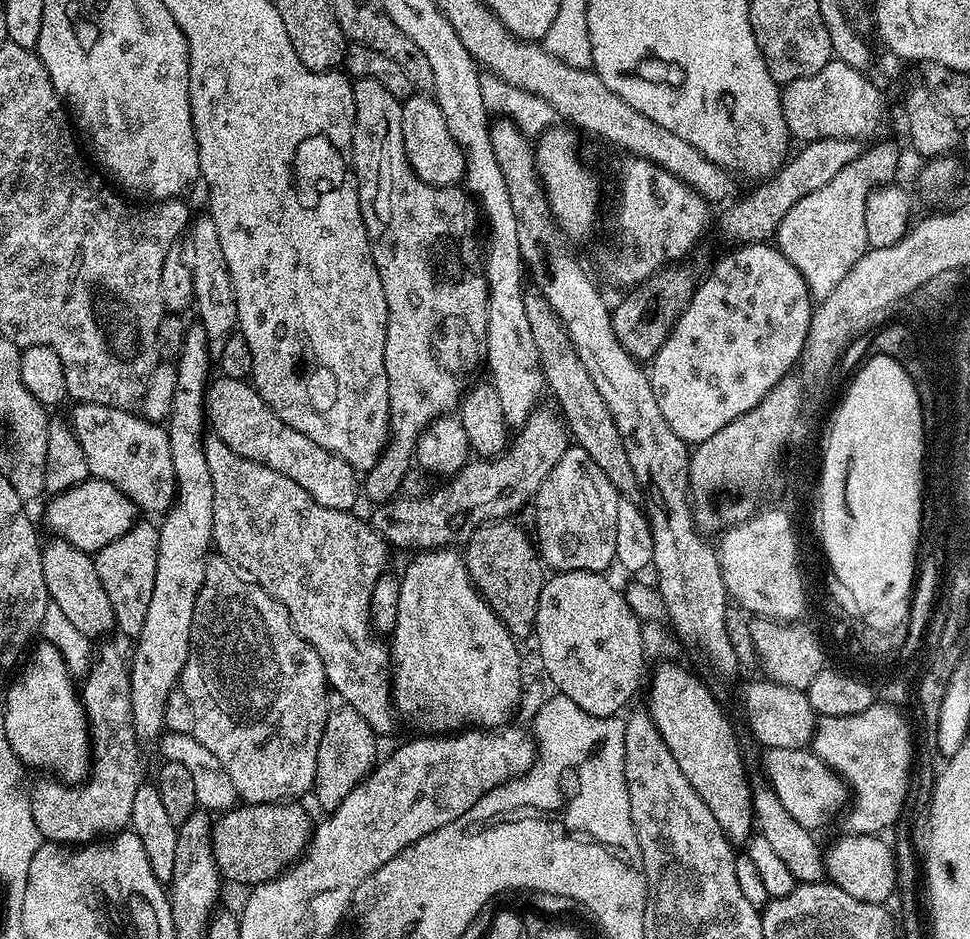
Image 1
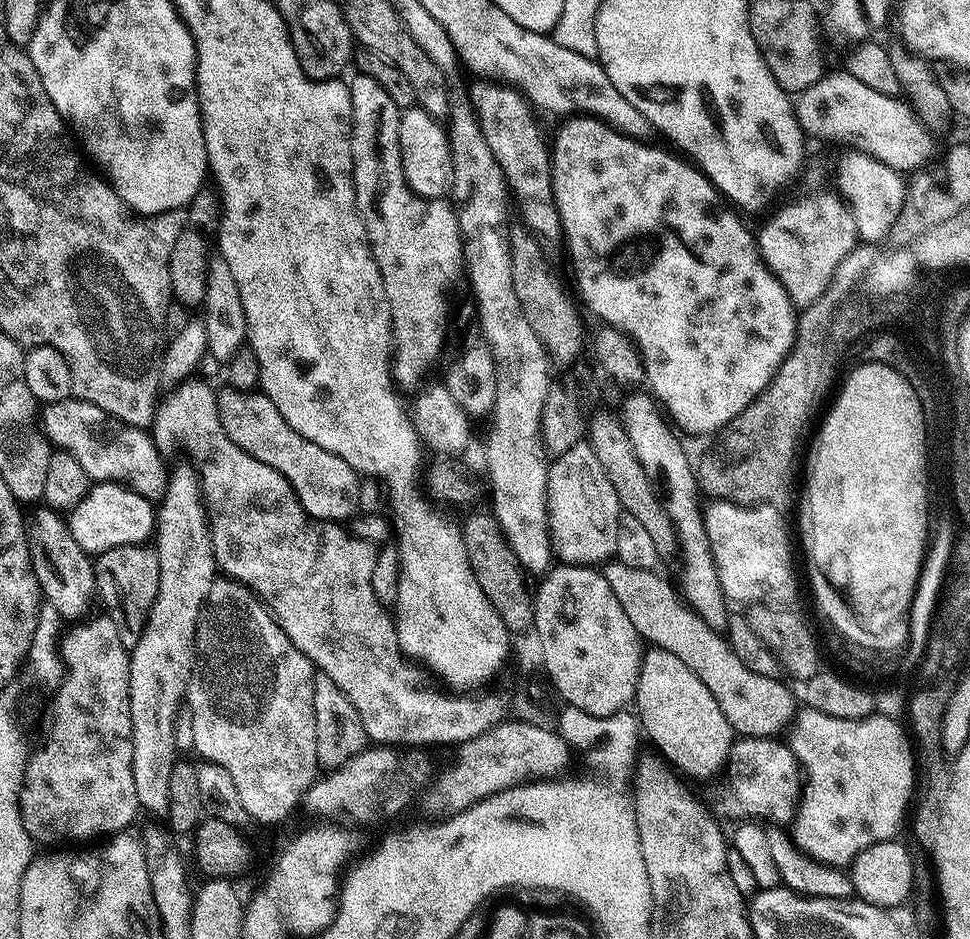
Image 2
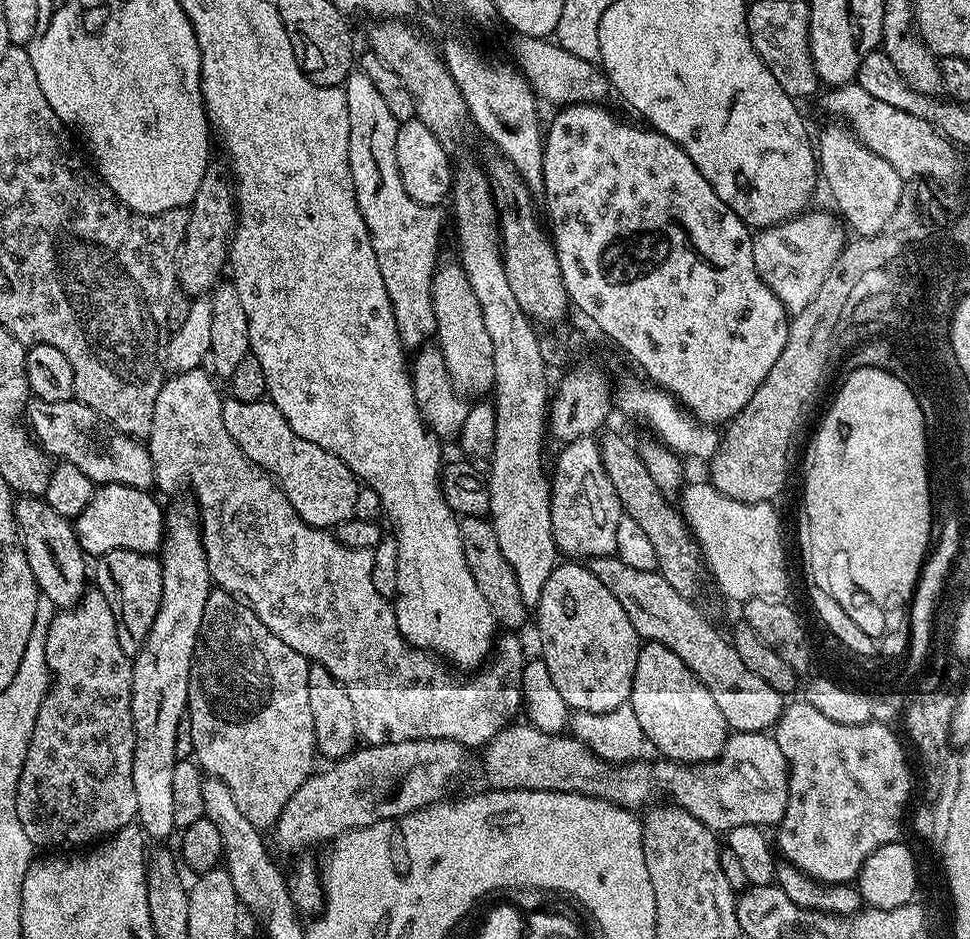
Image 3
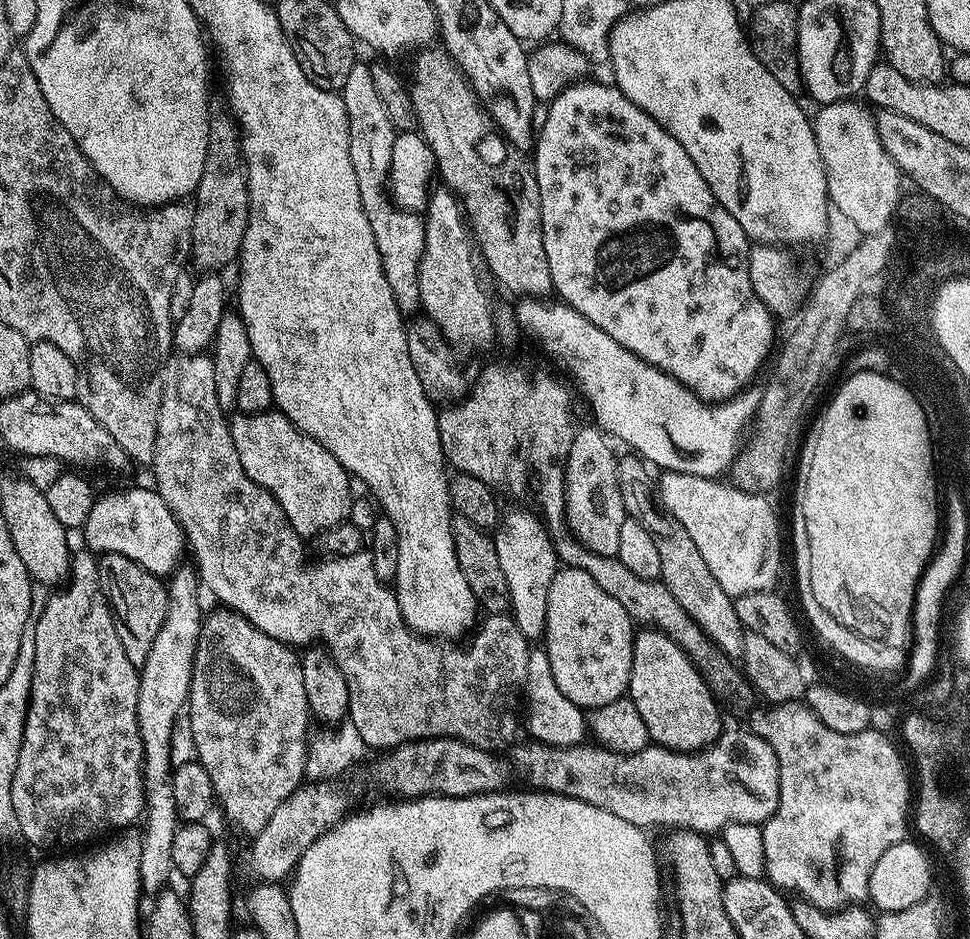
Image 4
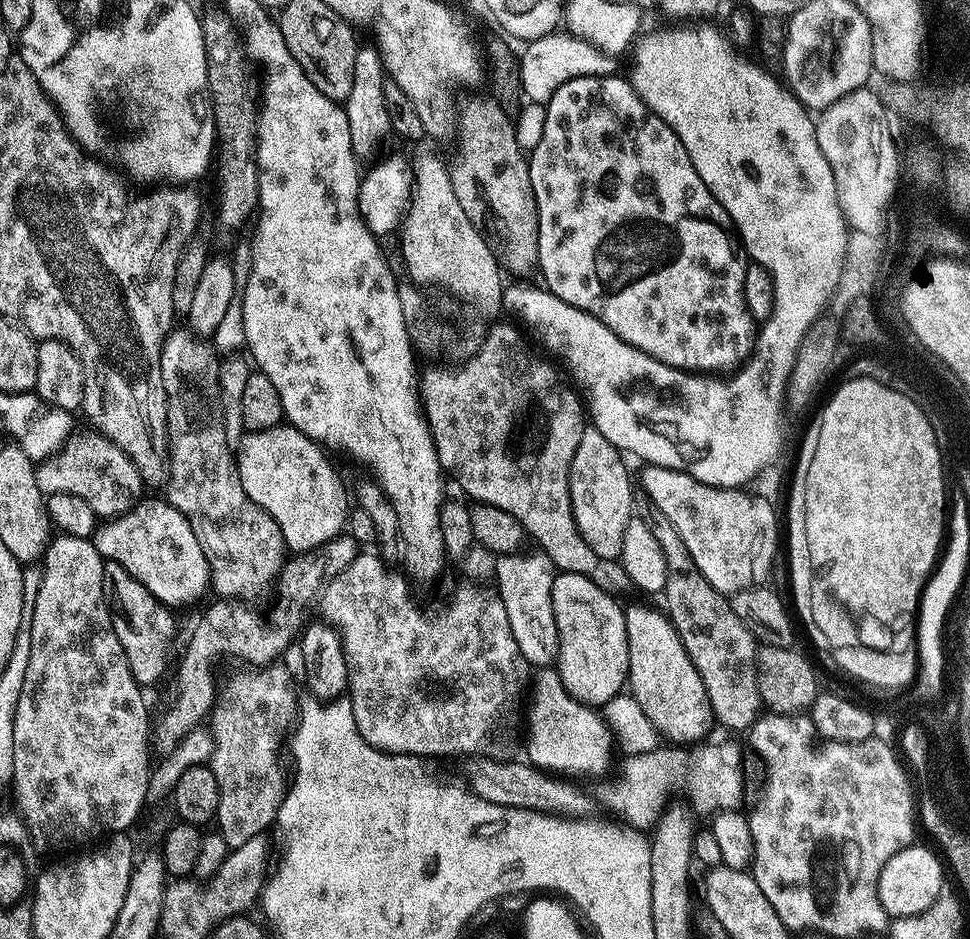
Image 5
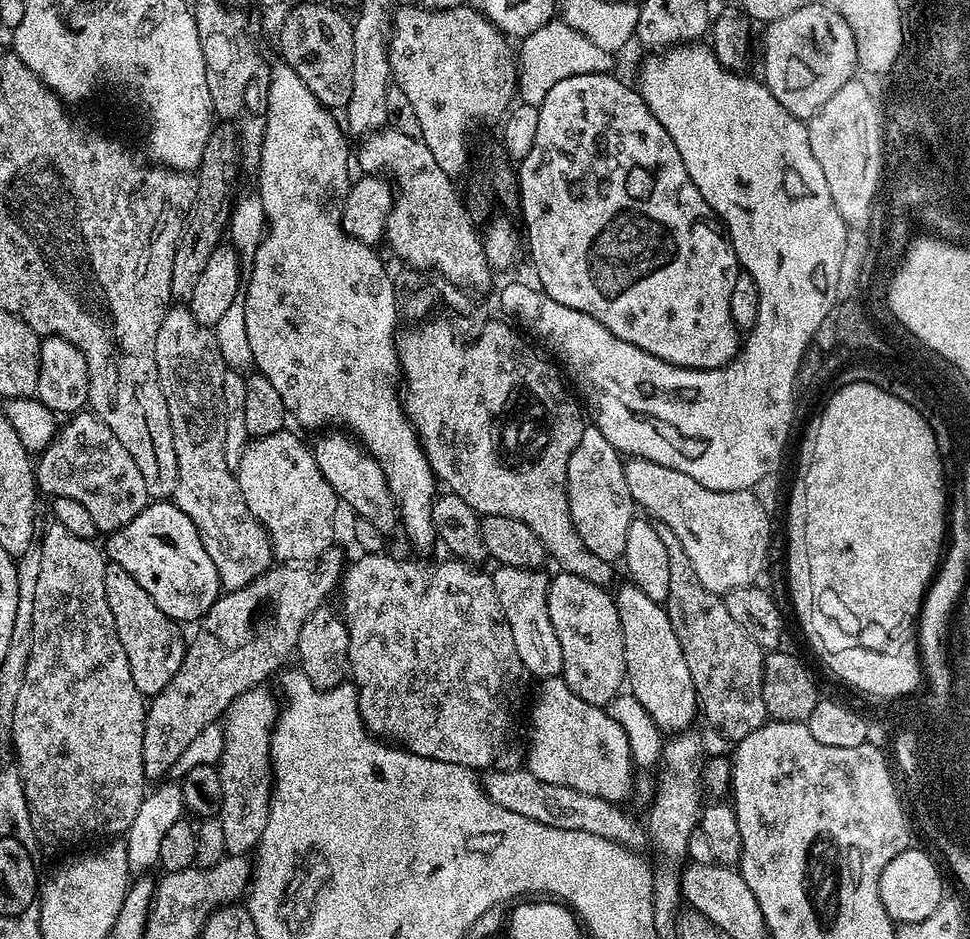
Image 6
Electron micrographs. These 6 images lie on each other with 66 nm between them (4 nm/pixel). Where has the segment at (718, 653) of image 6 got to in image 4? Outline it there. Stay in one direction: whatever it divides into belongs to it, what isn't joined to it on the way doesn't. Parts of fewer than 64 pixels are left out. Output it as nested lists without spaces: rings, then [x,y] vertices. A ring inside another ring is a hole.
[[[635,454],[621,455],[616,461],[616,473],[618,474],[618,490],[622,494],[622,506],[627,519],[638,522],[650,534],[655,548],[662,562],[660,579],[674,594],[678,606],[694,618],[704,637],[708,639],[719,652],[729,658],[739,657],[742,650],[742,638],[746,631],[744,624],[738,618],[738,610],[733,597],[718,586],[718,578],[710,574],[710,566],[698,554],[698,546],[686,534],[686,526],[682,522],[669,518],[663,507],[658,503],[658,492],[654,487],[654,476],[651,476],[649,465],[641,457]]]

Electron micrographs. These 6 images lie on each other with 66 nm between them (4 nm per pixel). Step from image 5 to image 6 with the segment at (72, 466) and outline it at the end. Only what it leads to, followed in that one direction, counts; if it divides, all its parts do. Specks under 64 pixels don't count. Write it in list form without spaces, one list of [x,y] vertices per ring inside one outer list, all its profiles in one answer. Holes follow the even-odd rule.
[[[81,410],[69,420],[72,421],[57,431],[51,444],[35,461],[37,489],[48,498],[61,496],[82,502],[90,518],[94,518],[97,533],[117,532],[149,504],[146,482],[142,482],[142,474],[126,446],[122,446],[122,442],[114,438],[114,432],[91,411]]]

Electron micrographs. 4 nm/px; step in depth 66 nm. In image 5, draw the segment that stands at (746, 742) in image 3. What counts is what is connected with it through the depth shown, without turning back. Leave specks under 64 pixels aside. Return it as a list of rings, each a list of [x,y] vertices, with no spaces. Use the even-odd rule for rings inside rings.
[[[724,740],[721,744],[697,742],[691,746],[658,746],[649,752],[638,752],[623,757],[616,776],[609,780],[600,780],[596,784],[596,796],[616,816],[625,820],[632,830],[655,829],[665,809],[673,803],[672,800],[681,792],[688,801],[687,807],[693,813],[701,812],[705,818],[717,812],[730,812],[741,807],[744,800],[744,756],[740,748],[732,740]]]

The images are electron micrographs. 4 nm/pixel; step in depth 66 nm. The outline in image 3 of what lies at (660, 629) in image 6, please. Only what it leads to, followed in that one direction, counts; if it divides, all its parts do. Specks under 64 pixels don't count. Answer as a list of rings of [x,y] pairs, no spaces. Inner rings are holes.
[[[661,644],[640,645],[630,707],[638,717],[638,726],[642,726],[645,741],[651,747],[653,744],[668,762],[706,764],[716,760],[730,735],[726,718],[722,718],[710,690],[698,682],[674,650],[666,650]]]

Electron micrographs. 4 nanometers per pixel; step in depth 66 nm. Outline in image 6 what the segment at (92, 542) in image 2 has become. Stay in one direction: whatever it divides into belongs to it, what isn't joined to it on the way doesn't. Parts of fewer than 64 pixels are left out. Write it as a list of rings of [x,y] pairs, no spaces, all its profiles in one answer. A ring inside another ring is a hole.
[[[149,502],[134,519],[111,533],[107,540],[107,559],[122,566],[122,570],[126,570],[126,574],[130,574],[130,578],[134,578],[134,582],[154,598],[158,610],[173,622],[200,621],[222,595],[218,570],[214,570],[206,546],[202,546],[194,522],[190,522],[174,502]]]

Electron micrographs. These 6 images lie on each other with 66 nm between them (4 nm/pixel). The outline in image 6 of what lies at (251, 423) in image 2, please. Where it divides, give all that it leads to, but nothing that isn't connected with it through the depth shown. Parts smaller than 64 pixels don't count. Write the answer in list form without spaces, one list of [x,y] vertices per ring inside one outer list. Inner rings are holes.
[[[289,430],[249,439],[240,465],[234,470],[236,481],[246,498],[246,506],[268,529],[275,559],[310,560],[322,551],[332,536],[338,497],[316,461],[316,453]]]

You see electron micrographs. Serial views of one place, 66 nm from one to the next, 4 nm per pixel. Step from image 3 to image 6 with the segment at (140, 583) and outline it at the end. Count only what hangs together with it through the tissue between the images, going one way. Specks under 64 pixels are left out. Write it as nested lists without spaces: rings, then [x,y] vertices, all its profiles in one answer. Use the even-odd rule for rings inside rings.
[[[106,563],[104,581],[106,602],[110,602],[110,614],[114,614],[114,626],[118,630],[122,650],[126,650],[126,662],[130,662],[130,678],[134,678],[134,686],[138,686],[144,697],[157,696],[166,690],[184,661],[183,655],[172,656],[177,625],[169,616],[162,614],[162,610],[158,610],[154,598],[150,598],[150,594],[146,594],[146,590],[142,590],[142,586],[138,586],[138,582],[122,570],[122,566]]]

